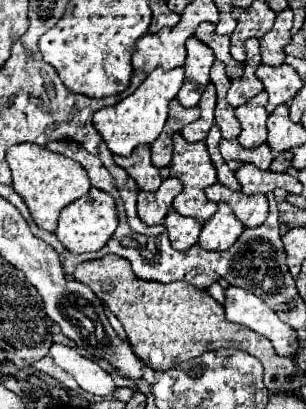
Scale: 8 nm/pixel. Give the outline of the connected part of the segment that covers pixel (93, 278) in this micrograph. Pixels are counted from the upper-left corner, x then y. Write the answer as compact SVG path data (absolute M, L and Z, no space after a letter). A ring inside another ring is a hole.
M104 255L102 259L86 261L76 267L74 277L76 281L88 285L120 319L134 353L154 371L172 369L182 361L200 357L220 347L236 347L262 361L266 369L266 389L270 393L288 393L288 385L282 385L282 357L274 353L272 343L244 325L226 323L222 305L208 291L196 289L194 285L182 281L142 281L120 255Z

